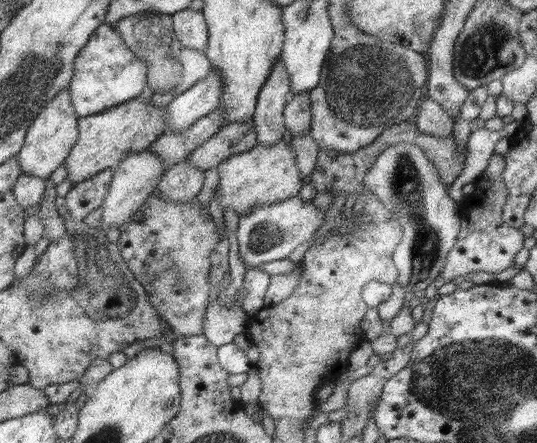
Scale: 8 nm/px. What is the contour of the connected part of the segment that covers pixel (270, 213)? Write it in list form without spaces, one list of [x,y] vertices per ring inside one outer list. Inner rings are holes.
[[[300,196],[279,200],[273,204],[263,204],[253,208],[249,214],[239,216],[236,239],[238,254],[247,266],[256,268],[264,262],[287,258],[297,244],[308,241],[325,221],[326,210],[320,211],[312,204],[313,200],[303,201]]]

